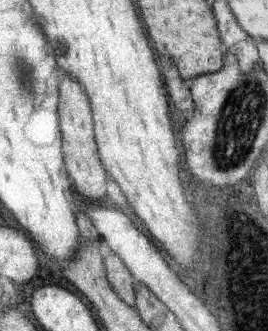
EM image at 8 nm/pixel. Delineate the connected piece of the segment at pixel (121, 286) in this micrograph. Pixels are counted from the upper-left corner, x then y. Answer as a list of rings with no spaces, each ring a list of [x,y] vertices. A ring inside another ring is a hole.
[[[105,248],[105,252],[107,252],[105,254],[105,270],[107,270],[107,280],[113,286],[113,292],[117,292],[117,296],[125,304],[135,308],[135,278],[109,248]]]

